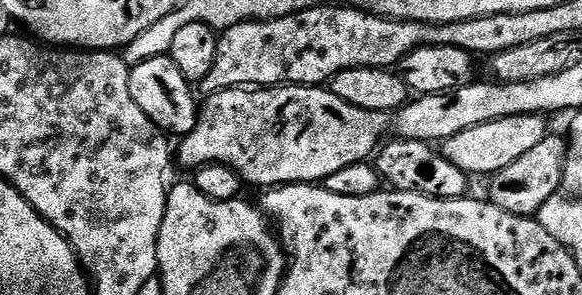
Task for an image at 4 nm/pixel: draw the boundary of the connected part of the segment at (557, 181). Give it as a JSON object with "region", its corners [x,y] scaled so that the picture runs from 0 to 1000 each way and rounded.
{"region":[[[942,454],[916,508],[904,512],[888,546],[842,600],[842,688],[875,725],[918,736],[930,712],[930,698],[936,698],[936,685],[966,641],[973,532],[973,471],[966,458],[960,464]]]}

